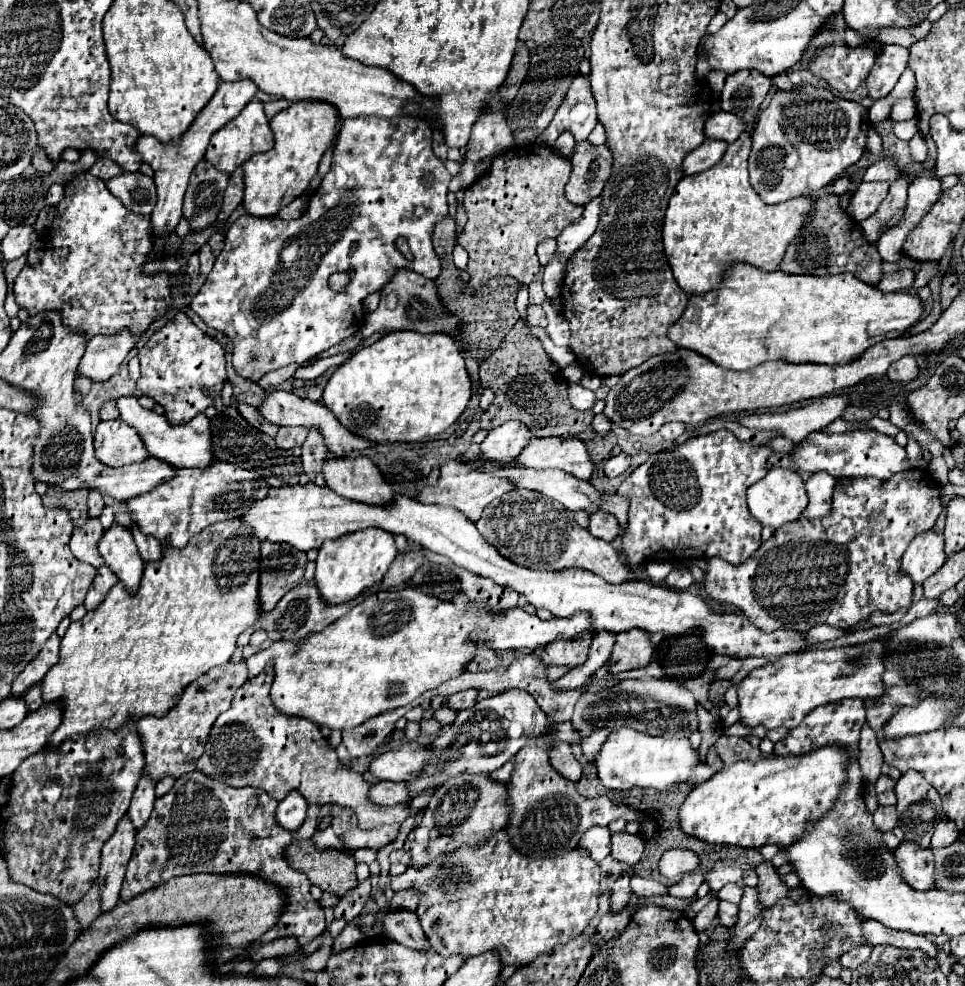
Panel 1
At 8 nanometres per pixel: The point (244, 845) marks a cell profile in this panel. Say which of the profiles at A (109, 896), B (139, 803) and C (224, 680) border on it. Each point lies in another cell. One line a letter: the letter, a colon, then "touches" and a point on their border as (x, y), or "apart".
A: touches (127, 864)
B: touches (148, 817)
C: touches (184, 773)

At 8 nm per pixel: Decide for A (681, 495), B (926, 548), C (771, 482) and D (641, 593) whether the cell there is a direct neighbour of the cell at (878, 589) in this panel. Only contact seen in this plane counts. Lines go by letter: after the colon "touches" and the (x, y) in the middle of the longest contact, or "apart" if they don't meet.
A: touches (731, 562)
B: touches (904, 553)
C: touches (787, 523)
D: touches (765, 630)

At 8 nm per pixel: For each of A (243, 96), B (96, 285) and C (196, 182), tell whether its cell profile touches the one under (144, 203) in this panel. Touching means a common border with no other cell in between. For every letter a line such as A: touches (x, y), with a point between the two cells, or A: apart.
A: touches (156, 194)
B: touches (123, 202)
C: apart

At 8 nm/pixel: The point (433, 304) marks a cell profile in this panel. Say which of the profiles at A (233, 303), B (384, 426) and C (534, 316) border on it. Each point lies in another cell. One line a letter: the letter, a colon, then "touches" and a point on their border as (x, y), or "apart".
A: touches (410, 270)
B: touches (422, 332)
C: apart

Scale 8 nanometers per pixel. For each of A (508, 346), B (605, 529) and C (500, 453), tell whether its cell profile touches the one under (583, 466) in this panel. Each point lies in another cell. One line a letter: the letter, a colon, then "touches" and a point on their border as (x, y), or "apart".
A: touches (572, 436)
B: apart
C: touches (523, 448)

